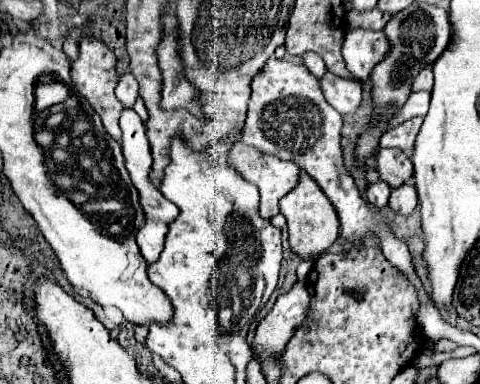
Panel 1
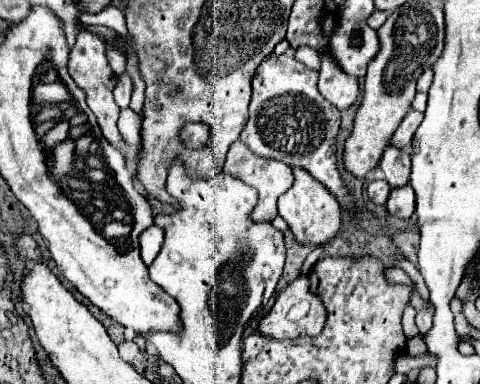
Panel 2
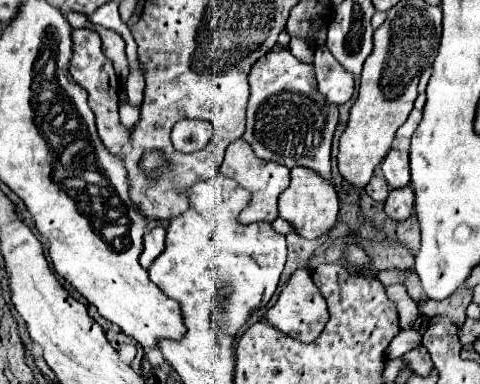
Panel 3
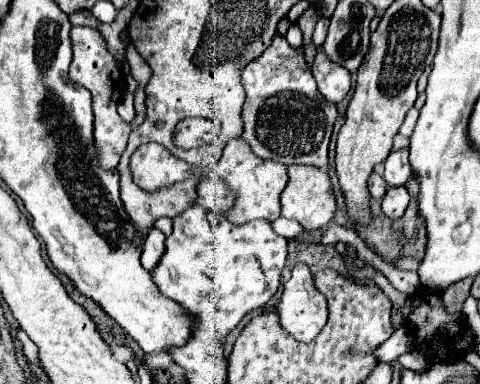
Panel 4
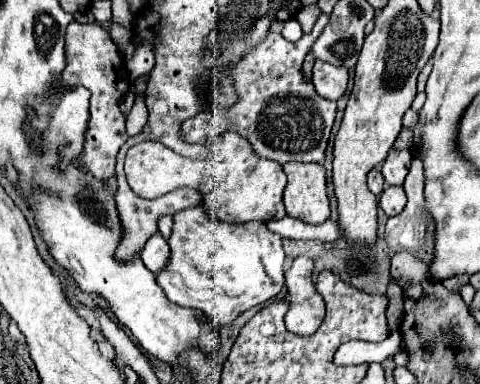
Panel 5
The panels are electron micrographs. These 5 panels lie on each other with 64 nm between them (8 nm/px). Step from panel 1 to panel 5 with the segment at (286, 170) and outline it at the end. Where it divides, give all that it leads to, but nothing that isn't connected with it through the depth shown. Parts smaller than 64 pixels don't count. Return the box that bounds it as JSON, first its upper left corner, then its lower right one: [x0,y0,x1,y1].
[126,132,286,222]

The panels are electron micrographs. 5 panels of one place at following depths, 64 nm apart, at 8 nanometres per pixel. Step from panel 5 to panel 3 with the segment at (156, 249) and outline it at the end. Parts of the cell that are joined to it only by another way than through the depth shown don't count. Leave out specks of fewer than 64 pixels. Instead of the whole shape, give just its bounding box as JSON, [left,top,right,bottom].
[140,226,166,268]

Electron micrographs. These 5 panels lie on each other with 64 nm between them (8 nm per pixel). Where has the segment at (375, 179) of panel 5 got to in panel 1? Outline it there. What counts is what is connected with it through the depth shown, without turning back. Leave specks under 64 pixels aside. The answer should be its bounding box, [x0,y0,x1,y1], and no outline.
[366,182,390,210]

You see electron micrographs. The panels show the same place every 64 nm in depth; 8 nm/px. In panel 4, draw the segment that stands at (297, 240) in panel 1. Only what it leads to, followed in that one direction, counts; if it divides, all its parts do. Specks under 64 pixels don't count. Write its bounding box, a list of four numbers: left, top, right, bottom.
[280,164,336,232]

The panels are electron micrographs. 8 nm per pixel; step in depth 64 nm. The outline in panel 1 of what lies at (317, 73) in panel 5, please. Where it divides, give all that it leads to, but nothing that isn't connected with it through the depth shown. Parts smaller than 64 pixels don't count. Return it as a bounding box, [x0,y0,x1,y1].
[320,72,362,114]

